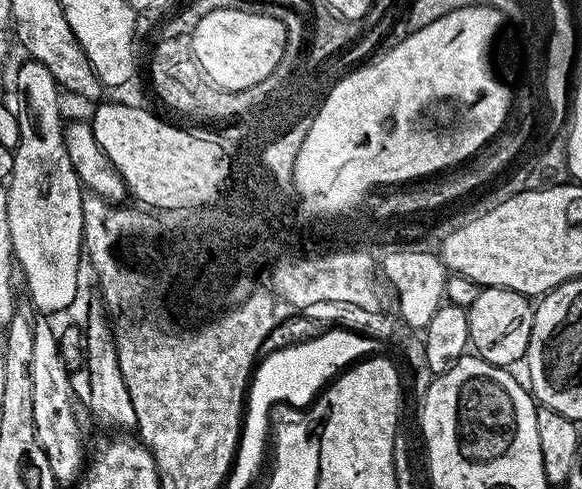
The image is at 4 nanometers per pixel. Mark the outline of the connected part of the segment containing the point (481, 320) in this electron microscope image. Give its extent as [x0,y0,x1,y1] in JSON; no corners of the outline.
[469,287,534,368]

